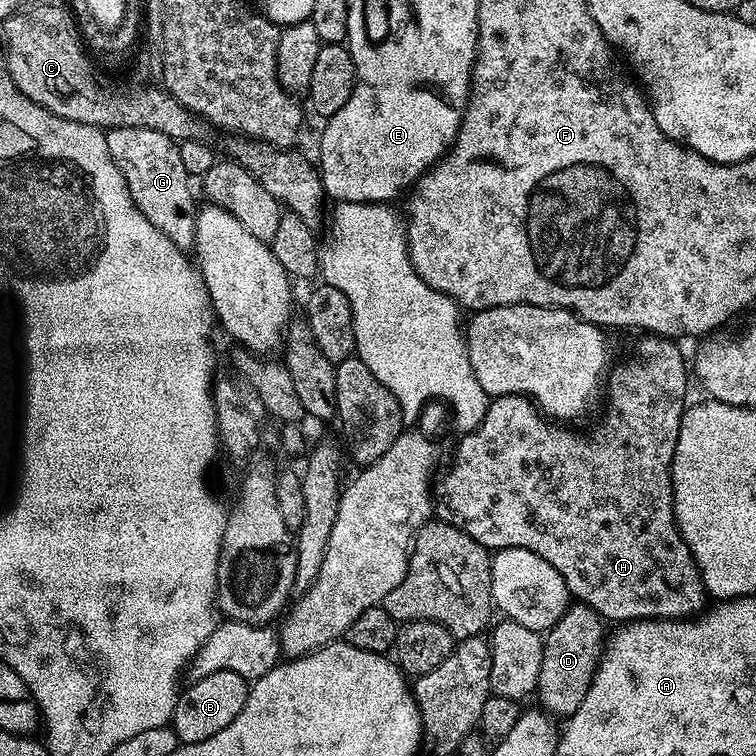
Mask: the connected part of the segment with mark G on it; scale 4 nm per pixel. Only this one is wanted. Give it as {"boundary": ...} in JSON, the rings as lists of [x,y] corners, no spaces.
{"boundary":[[[110,128],[107,129],[106,139],[112,161],[120,167],[138,210],[142,210],[148,221],[170,238],[173,245],[181,250],[189,249],[195,243],[198,204],[192,201],[192,192],[188,189],[190,177],[186,166],[182,166],[177,141],[149,128]]]}

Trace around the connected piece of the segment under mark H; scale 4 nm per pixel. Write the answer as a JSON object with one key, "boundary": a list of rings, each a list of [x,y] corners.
{"boundary":[[[651,334],[643,337],[645,340],[640,340],[636,344],[636,352],[640,355],[640,361],[637,364],[632,364],[629,368],[616,368],[613,367],[609,371],[606,377],[606,400],[608,396],[608,409],[604,412],[604,417],[596,424],[596,429],[593,432],[571,432],[571,427],[561,426],[556,422],[549,422],[542,415],[539,408],[528,399],[527,396],[497,396],[491,401],[486,410],[486,414],[482,418],[482,422],[472,432],[465,432],[459,437],[460,441],[456,444],[456,453],[452,456],[452,461],[448,464],[448,469],[444,473],[439,473],[438,479],[434,484],[434,516],[435,519],[446,522],[450,526],[454,526],[458,530],[462,530],[466,534],[470,534],[470,538],[474,538],[474,542],[478,542],[483,548],[489,550],[499,550],[502,548],[521,548],[522,550],[530,550],[534,554],[538,554],[538,558],[546,558],[546,562],[550,562],[550,566],[554,566],[554,570],[558,570],[558,574],[562,574],[562,578],[566,582],[569,593],[579,603],[585,604],[593,608],[600,619],[605,622],[631,622],[633,620],[687,620],[689,618],[695,618],[705,611],[706,593],[704,590],[704,583],[700,577],[700,571],[698,566],[694,562],[694,558],[690,554],[690,546],[686,546],[686,542],[682,538],[680,528],[676,525],[676,515],[674,514],[674,498],[672,497],[672,463],[674,462],[674,454],[676,453],[676,447],[678,446],[678,434],[680,433],[680,427],[682,426],[682,418],[684,417],[684,410],[686,407],[686,401],[684,399],[688,396],[688,376],[690,380],[690,368],[684,365],[684,356],[680,353],[680,348],[675,339],[666,336],[653,336]]]}

